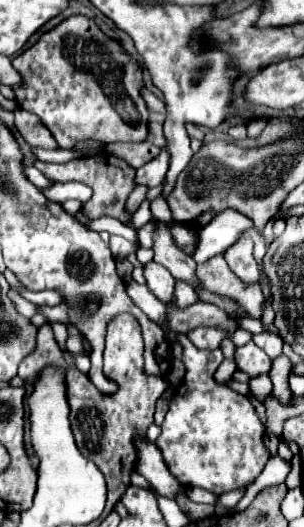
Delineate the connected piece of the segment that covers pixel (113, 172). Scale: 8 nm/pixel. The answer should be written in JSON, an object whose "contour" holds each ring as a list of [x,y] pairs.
{"contour":[[[97,153],[95,157],[83,157],[83,159],[75,159],[69,163],[43,163],[37,161],[35,167],[49,179],[56,182],[79,181],[85,183],[93,189],[93,196],[90,202],[82,205],[82,213],[90,220],[97,219],[102,216],[115,217],[119,221],[123,221],[125,225],[129,225],[129,215],[125,213],[125,201],[129,197],[129,193],[133,191],[133,173],[135,169],[129,167],[123,159],[115,157],[115,155],[107,155],[107,153]]]}

